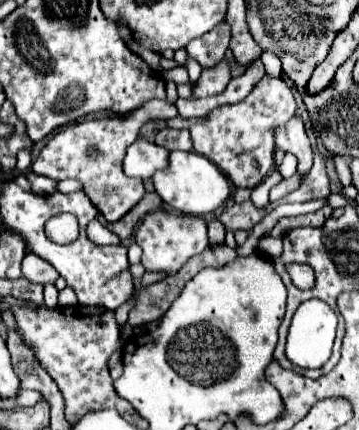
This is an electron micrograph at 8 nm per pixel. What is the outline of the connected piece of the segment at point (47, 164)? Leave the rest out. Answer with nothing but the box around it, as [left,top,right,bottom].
[31,99,177,223]

